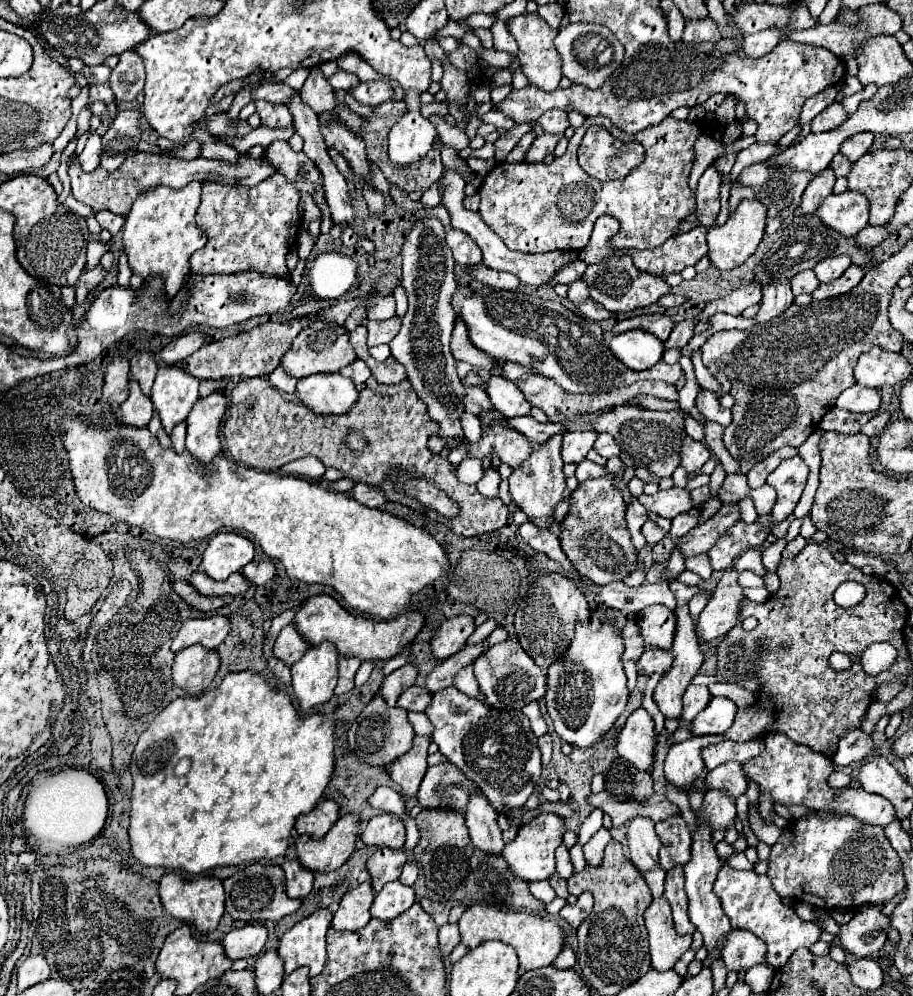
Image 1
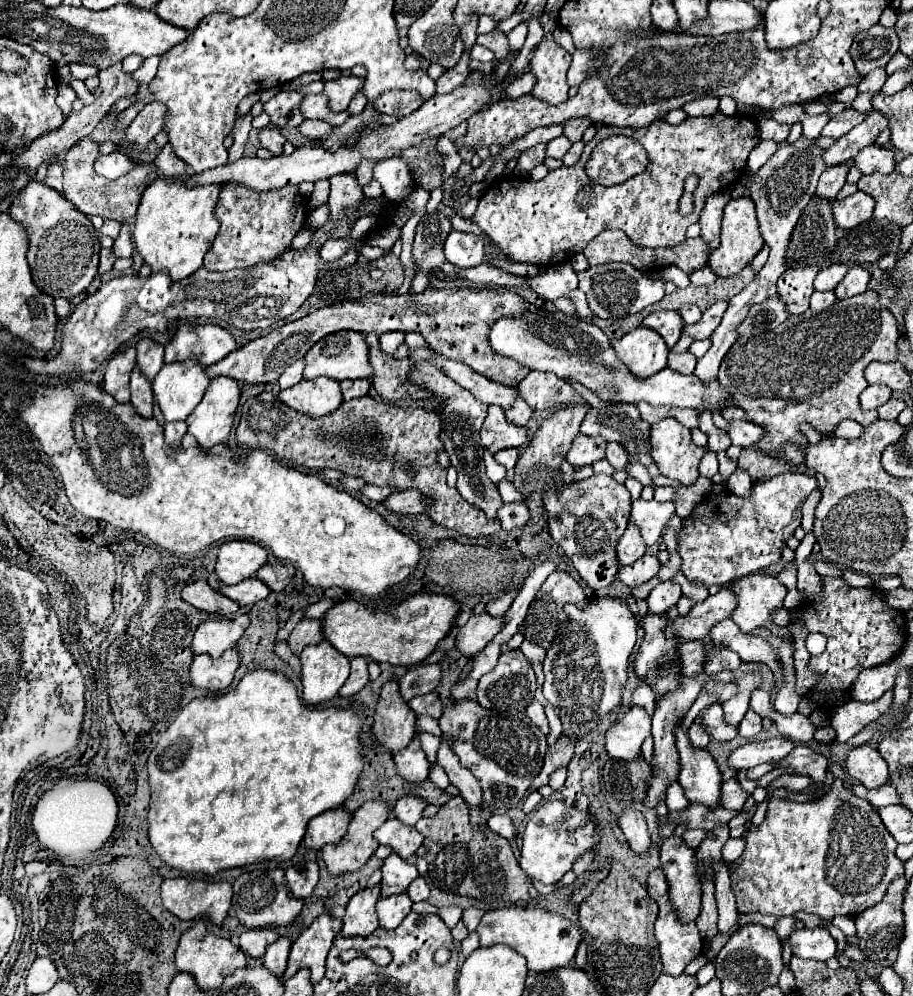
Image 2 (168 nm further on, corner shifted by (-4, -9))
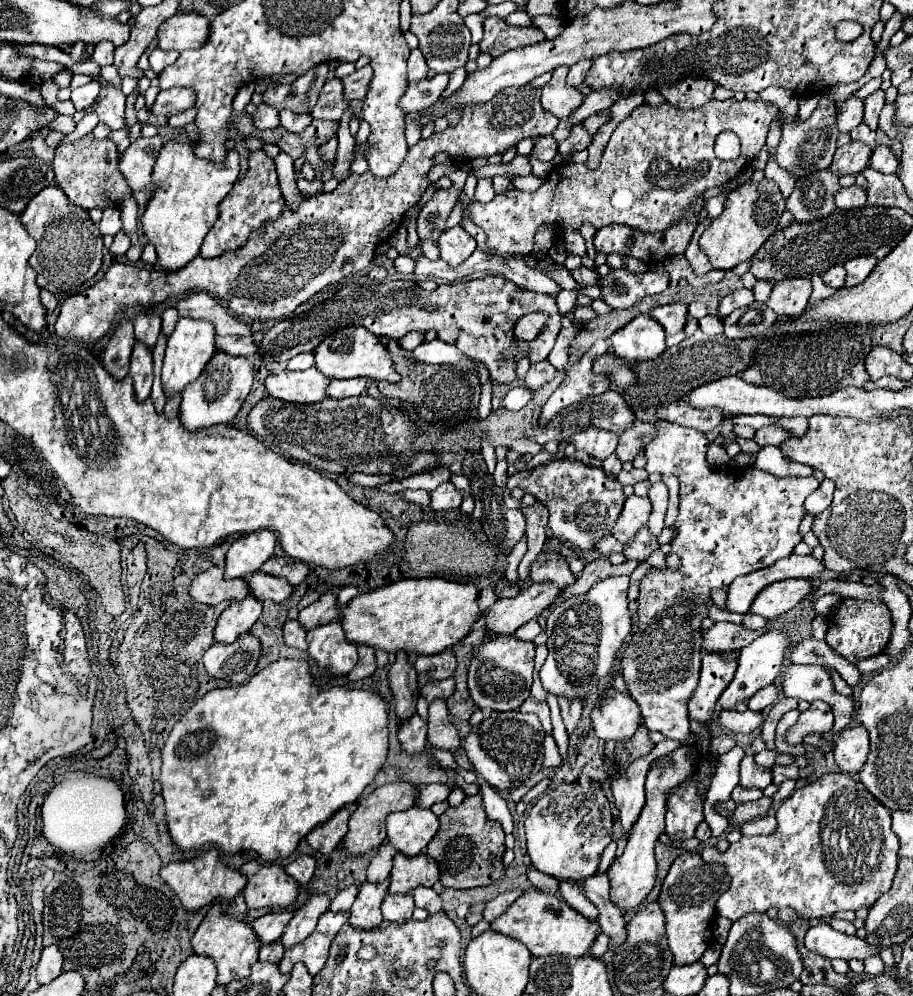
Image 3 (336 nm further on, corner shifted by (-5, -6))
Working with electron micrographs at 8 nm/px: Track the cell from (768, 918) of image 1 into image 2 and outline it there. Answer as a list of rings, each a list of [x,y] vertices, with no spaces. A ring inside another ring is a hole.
[[[818,927],[814,931],[798,929],[788,937],[788,945],[792,949],[792,955],[800,959],[826,961],[836,955],[836,941],[824,927]]]

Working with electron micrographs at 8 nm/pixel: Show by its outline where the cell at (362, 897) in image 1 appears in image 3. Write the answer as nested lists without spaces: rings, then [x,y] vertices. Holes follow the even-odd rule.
[[[389,880],[381,882],[381,884],[373,884],[373,882],[363,882],[359,896],[355,900],[355,904],[351,906],[351,916],[349,916],[349,924],[355,928],[363,928],[363,930],[373,930],[383,922],[381,916],[381,902],[389,892]]]

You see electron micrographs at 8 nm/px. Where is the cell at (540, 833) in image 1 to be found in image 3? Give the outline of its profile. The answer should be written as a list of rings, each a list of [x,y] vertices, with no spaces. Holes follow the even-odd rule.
[[[573,782],[559,784],[547,790],[531,808],[525,818],[527,854],[537,870],[553,878],[581,880],[597,872],[601,854],[613,838],[613,814],[607,792],[601,784],[591,782],[589,788]]]

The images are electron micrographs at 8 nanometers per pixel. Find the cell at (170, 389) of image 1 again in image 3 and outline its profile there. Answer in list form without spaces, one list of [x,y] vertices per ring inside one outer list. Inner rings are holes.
[[[181,316],[177,320],[175,332],[167,340],[167,350],[165,350],[165,362],[163,362],[163,388],[167,394],[181,392],[191,380],[197,380],[199,374],[203,372],[207,360],[215,354],[215,326],[207,320],[193,320]]]

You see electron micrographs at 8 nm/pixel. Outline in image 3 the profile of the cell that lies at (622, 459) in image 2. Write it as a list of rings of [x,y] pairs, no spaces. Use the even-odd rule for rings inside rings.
[[[635,422],[631,428],[627,428],[619,436],[619,444],[615,450],[619,460],[621,462],[635,460],[635,456],[653,440],[653,428],[655,424],[649,424],[649,422]]]

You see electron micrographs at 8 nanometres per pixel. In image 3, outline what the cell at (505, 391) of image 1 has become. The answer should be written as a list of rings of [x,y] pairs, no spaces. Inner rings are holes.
[[[441,340],[423,342],[413,350],[415,360],[427,362],[427,364],[463,364],[473,370],[473,362],[467,360],[455,346],[445,344]]]

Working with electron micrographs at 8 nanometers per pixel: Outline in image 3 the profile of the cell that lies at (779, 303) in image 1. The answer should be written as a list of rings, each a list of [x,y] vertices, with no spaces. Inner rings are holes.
[[[755,302],[747,308],[739,308],[723,318],[725,336],[729,338],[747,338],[763,334],[771,324],[775,324],[777,316],[763,302]]]

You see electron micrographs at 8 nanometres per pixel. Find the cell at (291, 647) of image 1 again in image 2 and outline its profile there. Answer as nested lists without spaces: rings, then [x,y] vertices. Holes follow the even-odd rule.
[[[300,619],[288,637],[288,647],[292,649],[294,655],[300,655],[304,647],[318,645],[322,639],[324,637],[322,637],[322,629],[320,629],[320,621]]]

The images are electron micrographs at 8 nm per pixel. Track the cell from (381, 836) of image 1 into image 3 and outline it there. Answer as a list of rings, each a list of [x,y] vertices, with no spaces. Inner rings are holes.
[[[413,806],[387,816],[387,838],[399,852],[407,856],[421,854],[437,830],[439,818],[427,808]]]

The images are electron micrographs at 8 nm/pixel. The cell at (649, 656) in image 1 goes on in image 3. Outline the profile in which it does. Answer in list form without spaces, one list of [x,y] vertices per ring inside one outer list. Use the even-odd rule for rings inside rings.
[[[717,622],[713,628],[703,632],[703,650],[705,652],[723,652],[723,650],[741,650],[759,638],[767,628],[749,630],[733,622]]]

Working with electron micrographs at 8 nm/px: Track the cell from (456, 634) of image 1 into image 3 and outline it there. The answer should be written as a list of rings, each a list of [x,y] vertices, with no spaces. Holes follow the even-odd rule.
[[[553,582],[531,584],[525,590],[519,590],[513,598],[497,600],[487,612],[487,630],[493,634],[513,634],[519,626],[537,618],[561,596],[561,588]]]

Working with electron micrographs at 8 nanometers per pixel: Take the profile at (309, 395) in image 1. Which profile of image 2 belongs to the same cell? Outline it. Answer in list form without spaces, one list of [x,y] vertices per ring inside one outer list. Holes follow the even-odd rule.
[[[302,379],[296,387],[280,391],[280,399],[294,411],[318,419],[334,413],[342,405],[342,393],[336,379]]]

